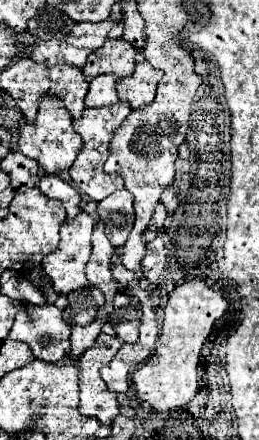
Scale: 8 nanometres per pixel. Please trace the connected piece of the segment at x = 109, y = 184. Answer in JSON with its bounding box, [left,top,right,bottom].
[68,102,130,202]

